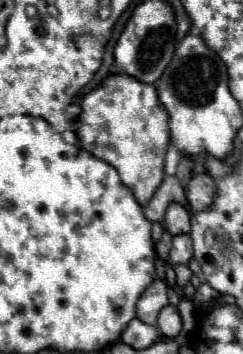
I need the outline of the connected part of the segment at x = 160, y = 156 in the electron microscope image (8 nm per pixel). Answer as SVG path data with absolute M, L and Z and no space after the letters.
M109 75L103 85L85 95L77 121L75 133L81 149L113 165L123 185L129 187L137 203L145 207L145 201L153 197L157 185L163 181L165 153L171 141L167 113L157 101L155 87L127 75Z

